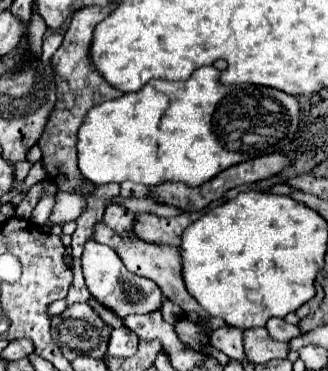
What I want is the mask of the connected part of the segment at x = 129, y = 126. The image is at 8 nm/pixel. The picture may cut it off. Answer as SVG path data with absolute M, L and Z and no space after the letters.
M206 66L192 72L188 80L150 80L138 92L124 94L88 110L76 144L80 174L94 184L122 184L124 180L132 180L144 186L158 186L162 182L200 186L234 164L278 152L294 138L298 128L298 102L294 96L254 84L222 86L218 78L220 72L214 66Z

